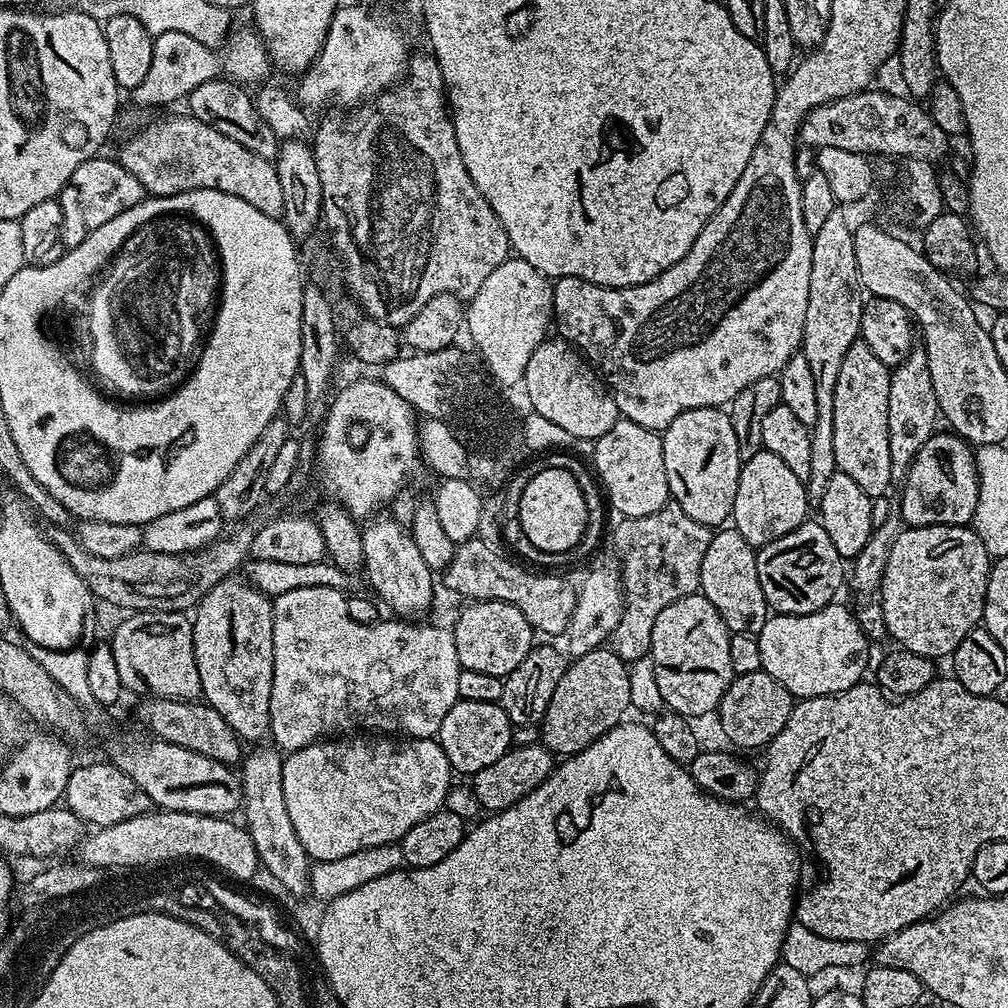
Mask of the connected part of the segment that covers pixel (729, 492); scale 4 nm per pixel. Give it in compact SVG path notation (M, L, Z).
M719 408L686 410L664 429L662 439L669 497L682 506L694 522L702 522L713 530L727 525L732 515L734 494L738 494L742 463L731 415Z

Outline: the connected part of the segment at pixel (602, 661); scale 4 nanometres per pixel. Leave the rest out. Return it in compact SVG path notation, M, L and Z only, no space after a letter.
M601 646L575 657L559 679L554 694L550 697L550 704L546 707L545 716L538 724L539 743L557 757L567 758L586 750L586 746L590 746L602 734L606 734L621 723L627 717L624 715L632 704L632 680L628 677L628 668L629 665L625 660L618 658L618 654L608 646Z

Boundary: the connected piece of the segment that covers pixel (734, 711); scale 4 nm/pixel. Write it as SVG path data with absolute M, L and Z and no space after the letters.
M764 671L754 674L742 674L733 679L726 690L718 709L720 728L724 736L732 744L740 748L760 748L771 744L772 739L786 726L792 713L794 698L770 674Z

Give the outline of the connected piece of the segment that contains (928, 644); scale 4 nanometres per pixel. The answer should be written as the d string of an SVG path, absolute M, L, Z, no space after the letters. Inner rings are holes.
M963 524L905 527L898 534L894 546L890 546L890 558L886 558L886 570L878 593L887 635L892 640L896 639L903 651L929 658L951 657L962 638L983 621L986 586L992 565L986 546L982 546L982 538L978 538L971 527Z

